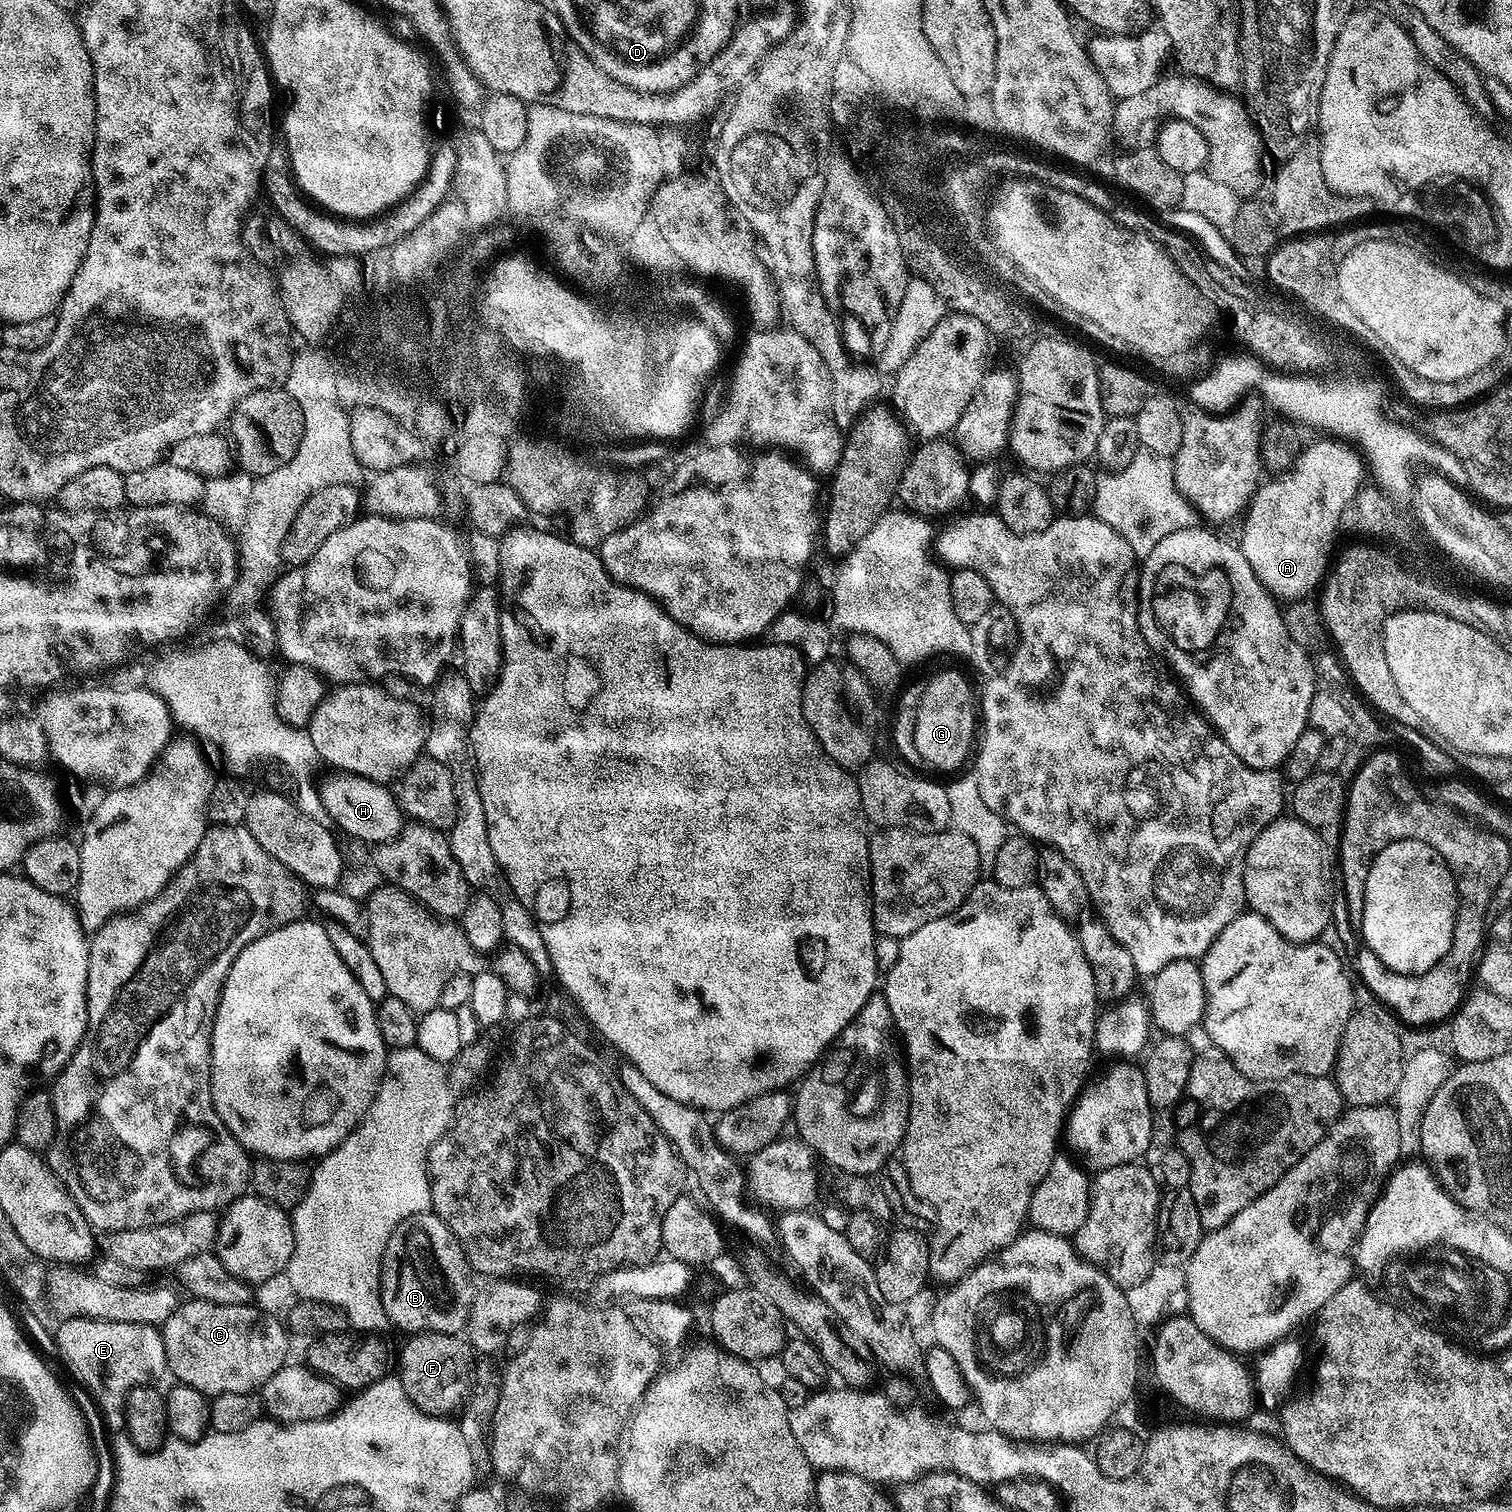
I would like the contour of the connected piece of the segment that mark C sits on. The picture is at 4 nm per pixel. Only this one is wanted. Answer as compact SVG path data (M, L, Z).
M195 1298L181 1303L164 1320L162 1335L164 1337L164 1362L167 1371L172 1371L179 1383L198 1390L206 1397L243 1392L255 1393L264 1387L269 1378L289 1363L288 1339L290 1333L277 1317L265 1315L251 1303L215 1304Z

